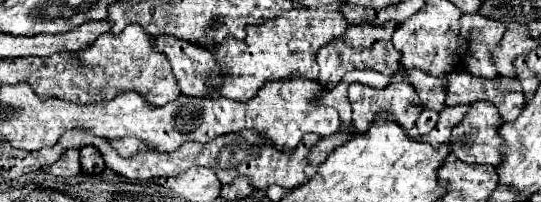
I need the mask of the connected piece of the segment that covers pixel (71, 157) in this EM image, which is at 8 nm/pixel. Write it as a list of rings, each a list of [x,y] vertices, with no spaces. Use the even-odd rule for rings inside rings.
[[[67,149],[65,155],[61,155],[53,165],[47,165],[43,171],[53,173],[57,177],[71,177],[81,173],[81,163],[79,163],[79,149]]]

